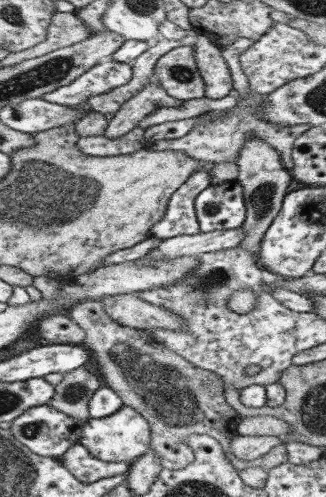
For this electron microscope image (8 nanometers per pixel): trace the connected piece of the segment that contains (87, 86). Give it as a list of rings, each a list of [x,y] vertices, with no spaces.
[[[111,59],[109,62],[93,66],[91,70],[81,74],[71,84],[44,94],[42,99],[60,105],[74,106],[87,101],[93,96],[99,96],[114,88],[124,86],[131,81],[131,78],[131,64]]]

